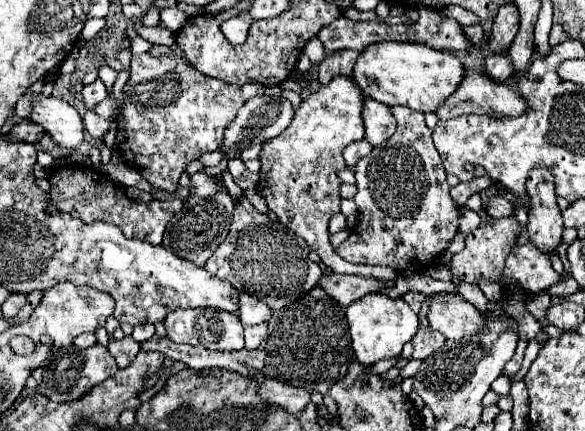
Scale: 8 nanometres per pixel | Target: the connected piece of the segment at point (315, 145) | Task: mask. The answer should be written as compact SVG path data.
M335 75L331 83L321 85L315 93L301 101L299 109L293 115L293 121L281 137L267 141L261 151L261 179L259 193L265 197L267 207L277 215L277 219L297 235L301 235L311 251L315 251L325 267L333 273L349 273L361 277L373 277L383 281L385 289L393 289L397 273L389 267L367 267L353 265L335 255L329 243L327 223L333 215L339 213L339 187L341 179L337 177L339 169L345 169L341 151L345 145L363 139L363 101L365 95L357 85L353 85L349 75Z

